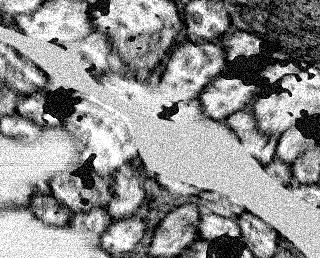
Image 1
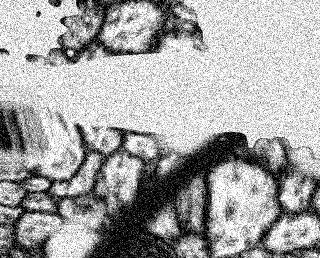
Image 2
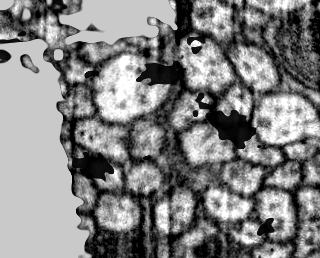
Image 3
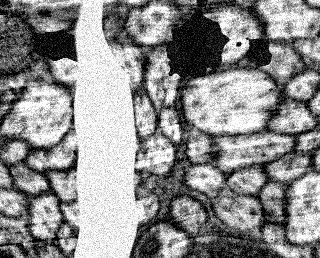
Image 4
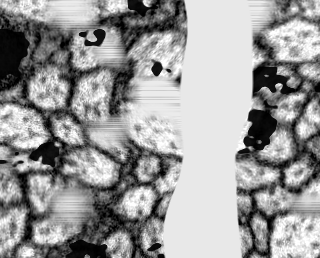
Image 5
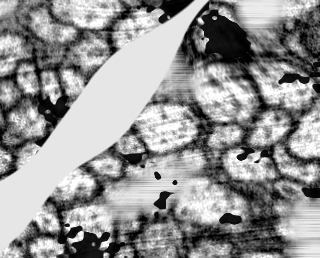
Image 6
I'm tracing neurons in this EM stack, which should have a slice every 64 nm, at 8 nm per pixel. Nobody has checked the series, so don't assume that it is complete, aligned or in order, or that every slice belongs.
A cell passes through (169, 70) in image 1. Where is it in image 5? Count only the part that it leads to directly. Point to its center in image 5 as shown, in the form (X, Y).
(91, 99)

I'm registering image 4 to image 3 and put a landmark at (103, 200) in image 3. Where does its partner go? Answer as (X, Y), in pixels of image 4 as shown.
(260, 203)

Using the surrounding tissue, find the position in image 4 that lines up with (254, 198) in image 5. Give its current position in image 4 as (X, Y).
(257, 171)

